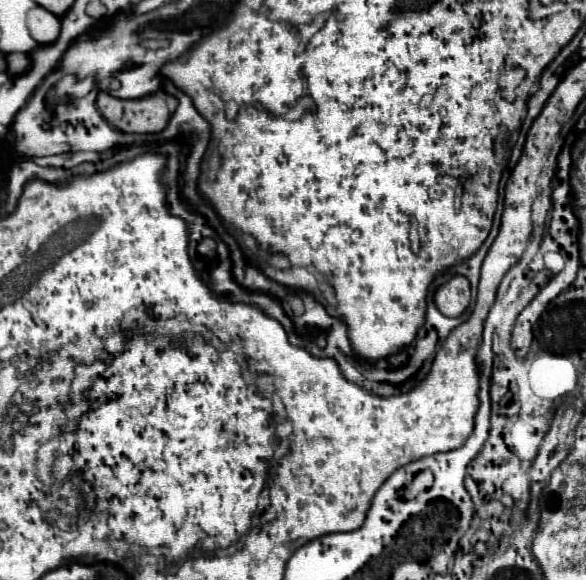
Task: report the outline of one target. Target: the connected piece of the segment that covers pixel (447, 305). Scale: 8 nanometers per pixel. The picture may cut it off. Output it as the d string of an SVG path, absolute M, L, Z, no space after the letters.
M454 276L434 294L434 302L444 316L460 316L470 304L470 284L464 276Z

